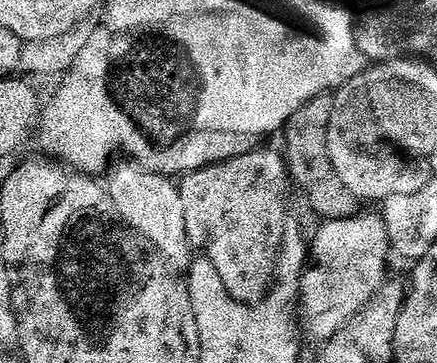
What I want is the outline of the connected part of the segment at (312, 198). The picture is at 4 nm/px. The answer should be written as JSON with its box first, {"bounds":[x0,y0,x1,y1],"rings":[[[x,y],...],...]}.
{"bounds":[281,95,357,220],"rings":[[[318,95],[301,109],[290,115],[281,128],[283,135],[283,147],[281,154],[287,165],[287,173],[292,184],[299,186],[301,194],[307,198],[307,203],[316,211],[323,215],[324,220],[340,219],[345,215],[354,215],[357,210],[357,200],[345,185],[341,185],[341,179],[337,173],[333,173],[333,167],[329,165],[327,156],[327,146],[325,145],[325,133],[327,132],[327,122],[331,112],[331,95]]]}

